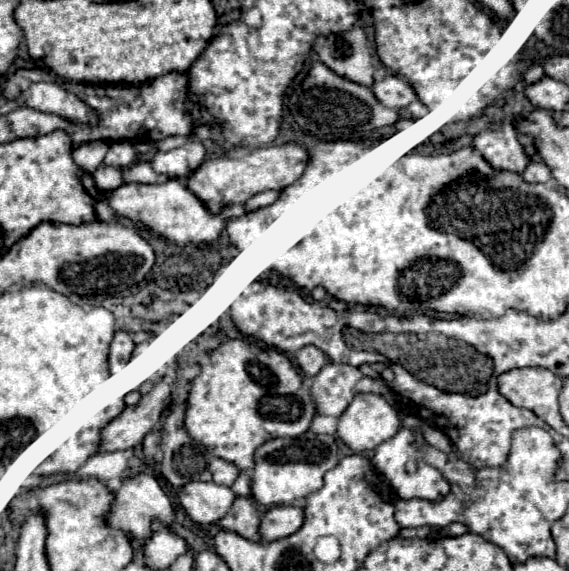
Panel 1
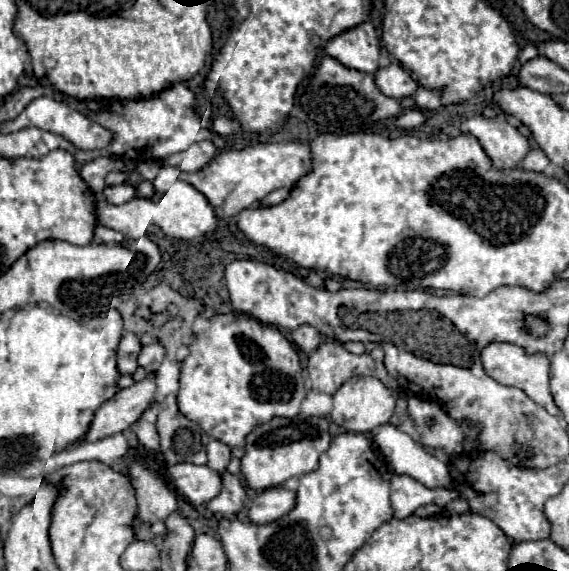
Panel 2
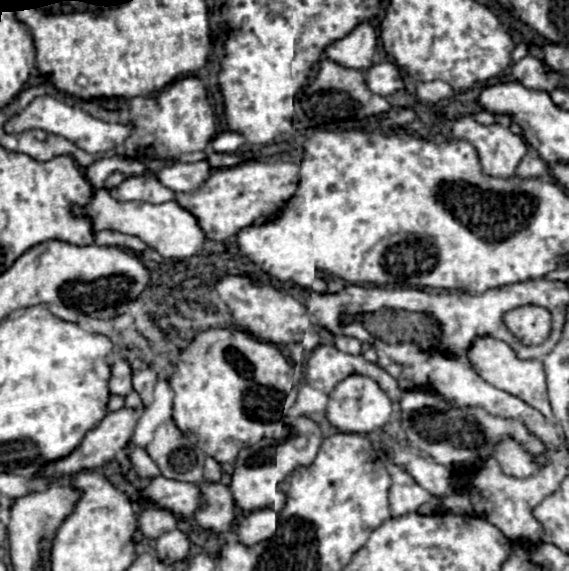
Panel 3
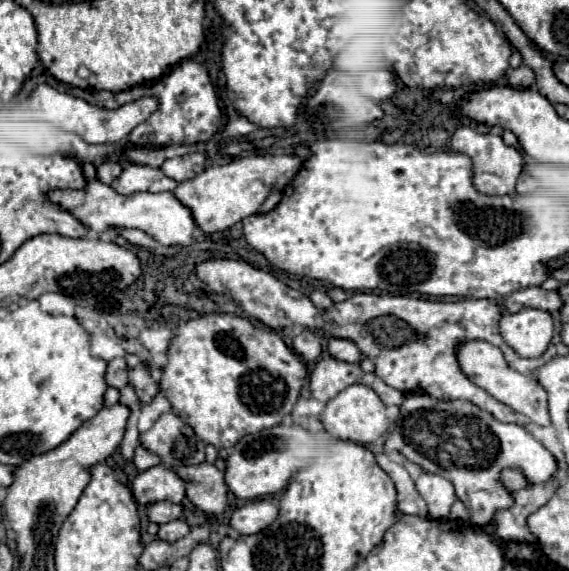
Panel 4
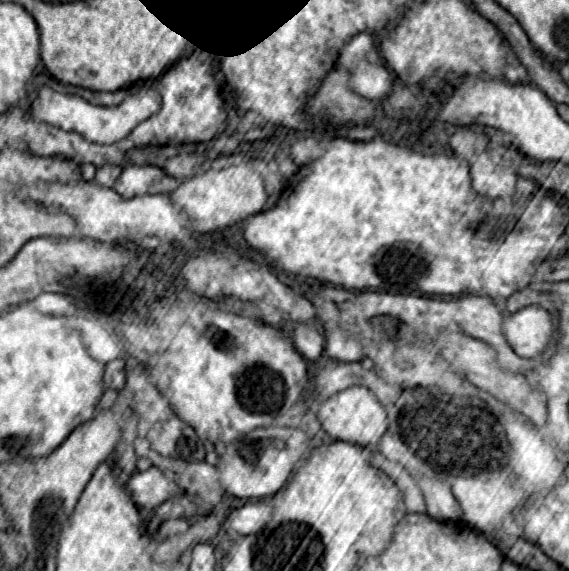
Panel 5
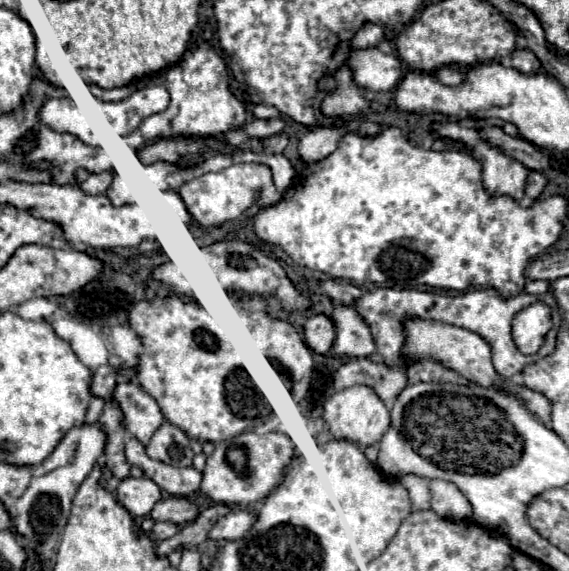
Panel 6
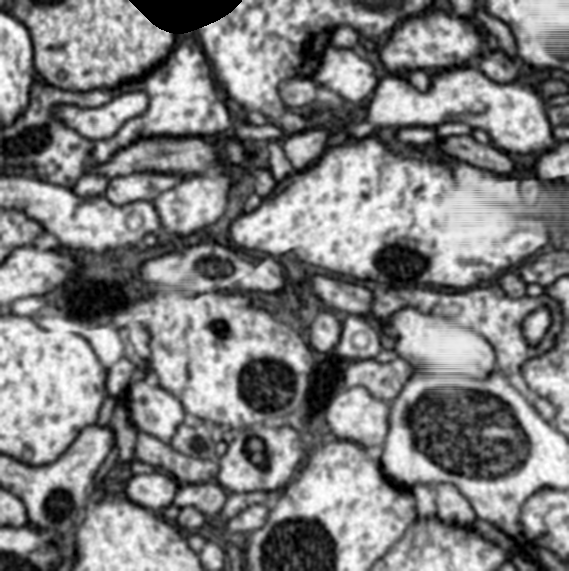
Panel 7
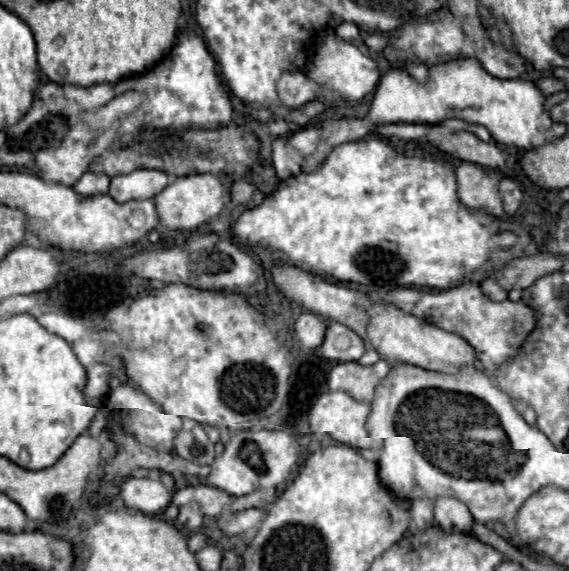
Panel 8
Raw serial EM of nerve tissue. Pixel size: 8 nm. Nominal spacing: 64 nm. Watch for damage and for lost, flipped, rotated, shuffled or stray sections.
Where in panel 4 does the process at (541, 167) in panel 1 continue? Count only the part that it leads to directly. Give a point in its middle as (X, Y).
(527, 183)

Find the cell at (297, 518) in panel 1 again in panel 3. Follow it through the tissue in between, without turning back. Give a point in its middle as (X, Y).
(259, 527)

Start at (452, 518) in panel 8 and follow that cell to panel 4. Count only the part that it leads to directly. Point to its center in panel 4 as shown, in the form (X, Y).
(438, 491)

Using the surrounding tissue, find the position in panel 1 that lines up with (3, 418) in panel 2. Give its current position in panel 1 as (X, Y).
(1, 402)

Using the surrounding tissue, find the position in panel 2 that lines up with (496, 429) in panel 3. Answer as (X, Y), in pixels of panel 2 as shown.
(500, 429)

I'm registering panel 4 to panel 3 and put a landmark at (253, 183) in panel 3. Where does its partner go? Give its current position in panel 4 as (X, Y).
(253, 173)

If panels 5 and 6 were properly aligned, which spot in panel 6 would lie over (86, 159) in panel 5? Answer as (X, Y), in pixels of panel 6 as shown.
(78, 163)

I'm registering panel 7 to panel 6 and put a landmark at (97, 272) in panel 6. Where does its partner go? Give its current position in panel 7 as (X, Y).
(96, 270)

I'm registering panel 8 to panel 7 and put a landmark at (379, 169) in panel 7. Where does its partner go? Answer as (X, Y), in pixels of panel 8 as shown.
(381, 166)

